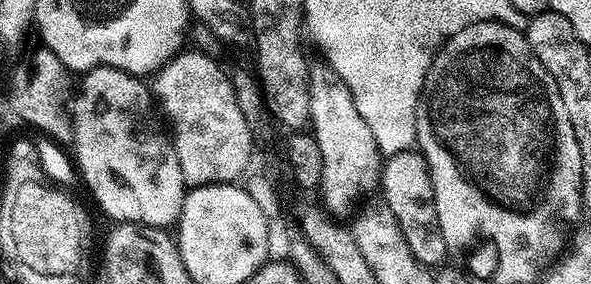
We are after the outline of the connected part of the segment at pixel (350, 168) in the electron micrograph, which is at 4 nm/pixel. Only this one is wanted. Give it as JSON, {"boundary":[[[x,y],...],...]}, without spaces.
{"boundary":[[[327,65],[313,66],[310,70],[310,120],[311,130],[318,141],[318,149],[322,149],[322,181],[318,188],[324,194],[323,206],[333,216],[348,215],[352,206],[359,199],[364,199],[380,186],[382,156],[374,141],[374,133],[370,133],[370,125],[362,121],[362,113],[358,113],[358,105],[354,105],[354,97],[350,89]]]}

